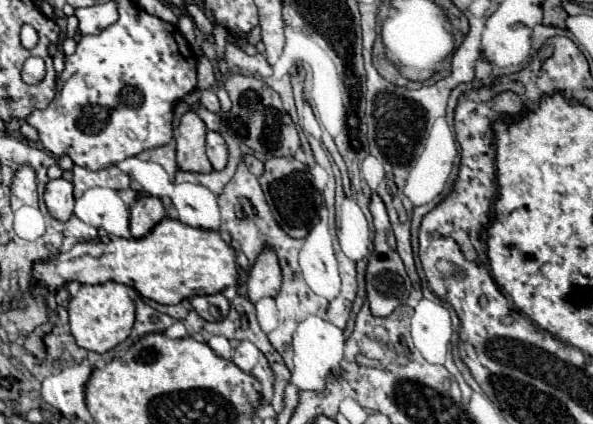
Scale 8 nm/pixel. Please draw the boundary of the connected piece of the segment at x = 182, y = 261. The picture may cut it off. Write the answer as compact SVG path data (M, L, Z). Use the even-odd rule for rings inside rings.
M163 218L143 238L77 242L67 252L59 252L57 256L35 262L31 276L35 276L35 280L39 280L39 284L51 292L57 292L69 282L121 282L135 288L143 298L155 300L159 304L179 304L183 298L215 294L227 286L235 286L239 280L235 250L225 240L225 236L203 228L191 228L171 218Z

